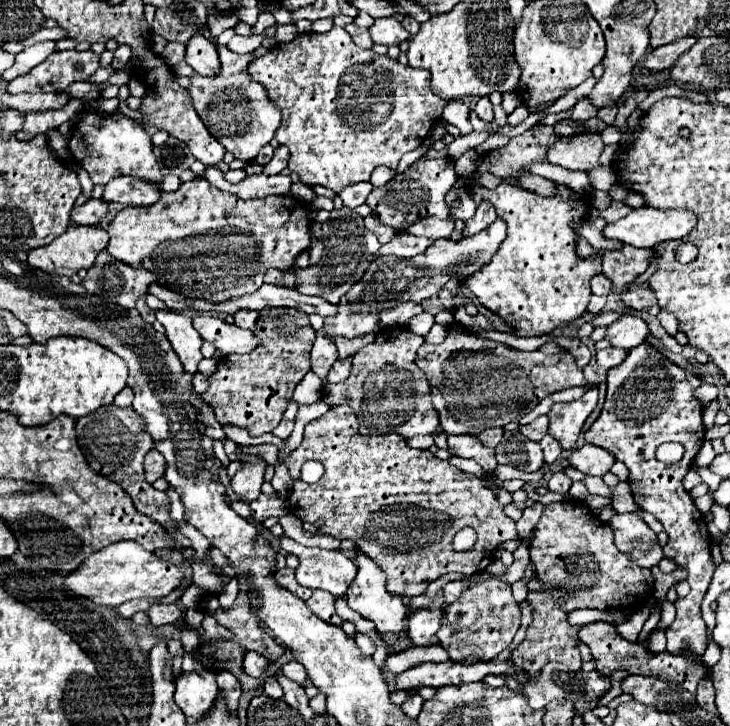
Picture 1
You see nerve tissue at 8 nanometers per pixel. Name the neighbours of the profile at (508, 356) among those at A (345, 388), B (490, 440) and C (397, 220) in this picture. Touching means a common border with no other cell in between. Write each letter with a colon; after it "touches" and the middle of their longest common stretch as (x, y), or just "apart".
A: touches (429, 392)
B: touches (487, 427)
C: apart

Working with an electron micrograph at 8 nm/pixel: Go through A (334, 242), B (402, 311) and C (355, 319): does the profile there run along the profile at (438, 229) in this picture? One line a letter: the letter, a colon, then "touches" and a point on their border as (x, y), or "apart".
A: apart
B: apart
C: touches (439, 238)

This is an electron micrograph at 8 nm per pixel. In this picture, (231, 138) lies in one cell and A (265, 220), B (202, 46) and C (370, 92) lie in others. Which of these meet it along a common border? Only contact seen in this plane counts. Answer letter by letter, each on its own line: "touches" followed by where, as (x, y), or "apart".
A: apart
B: touches (219, 65)
C: touches (266, 94)

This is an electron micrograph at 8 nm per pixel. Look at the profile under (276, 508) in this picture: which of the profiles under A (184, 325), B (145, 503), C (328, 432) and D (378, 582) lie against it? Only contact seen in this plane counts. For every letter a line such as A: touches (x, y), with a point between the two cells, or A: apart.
A: apart
B: apart
C: touches (288, 505)
D: apart

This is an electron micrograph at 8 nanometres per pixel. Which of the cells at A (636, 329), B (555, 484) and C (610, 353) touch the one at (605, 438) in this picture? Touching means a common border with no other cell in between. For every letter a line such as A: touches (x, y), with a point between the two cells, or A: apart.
A: touches (636, 346)
B: apart
C: touches (620, 363)

